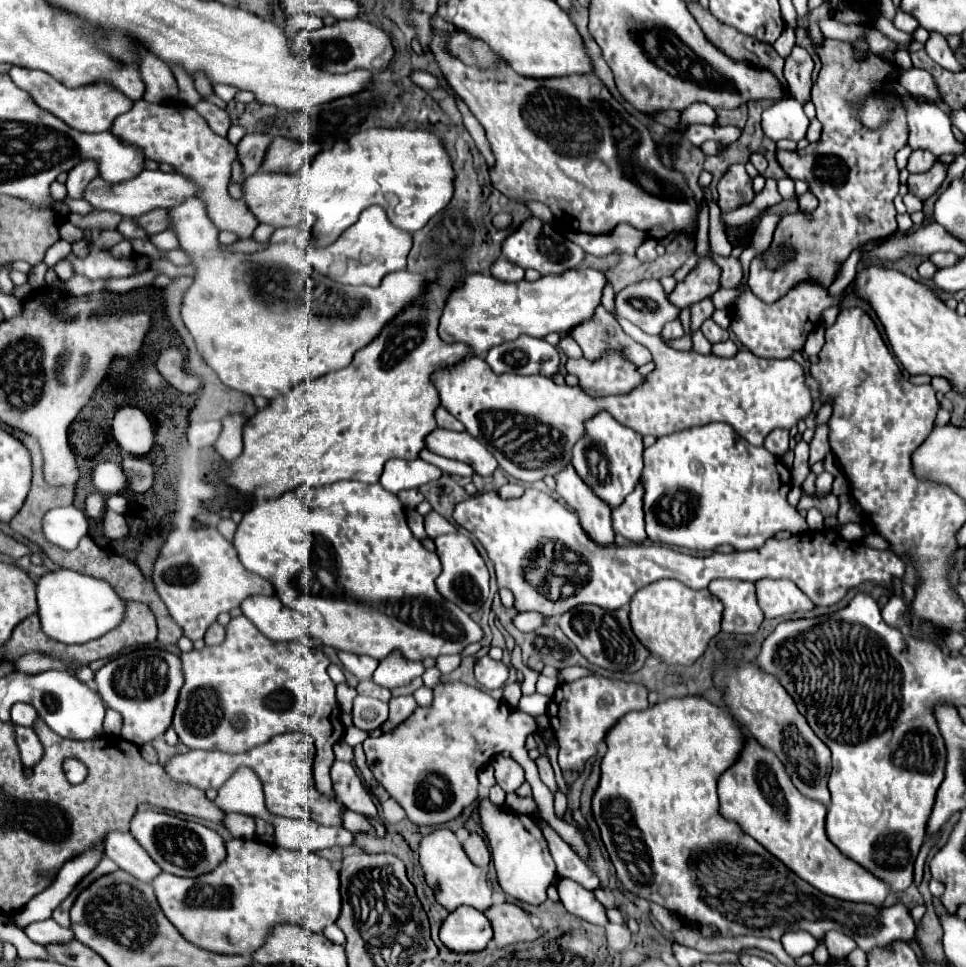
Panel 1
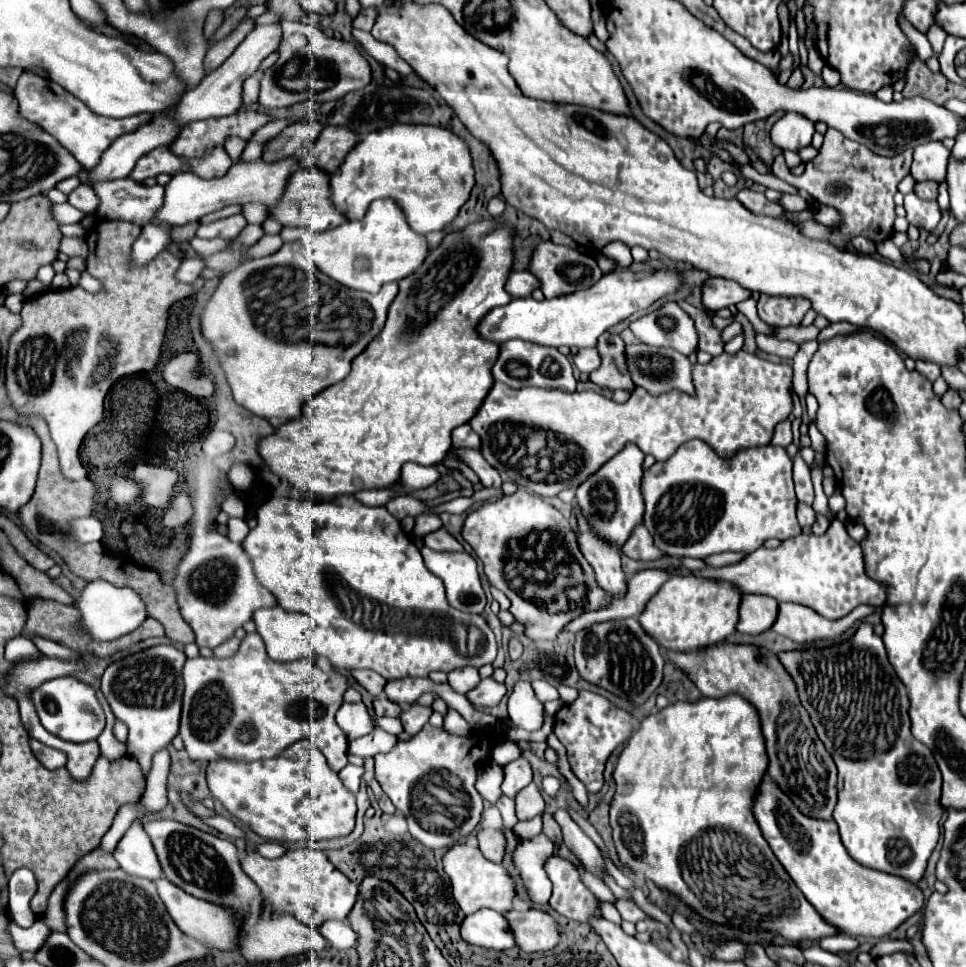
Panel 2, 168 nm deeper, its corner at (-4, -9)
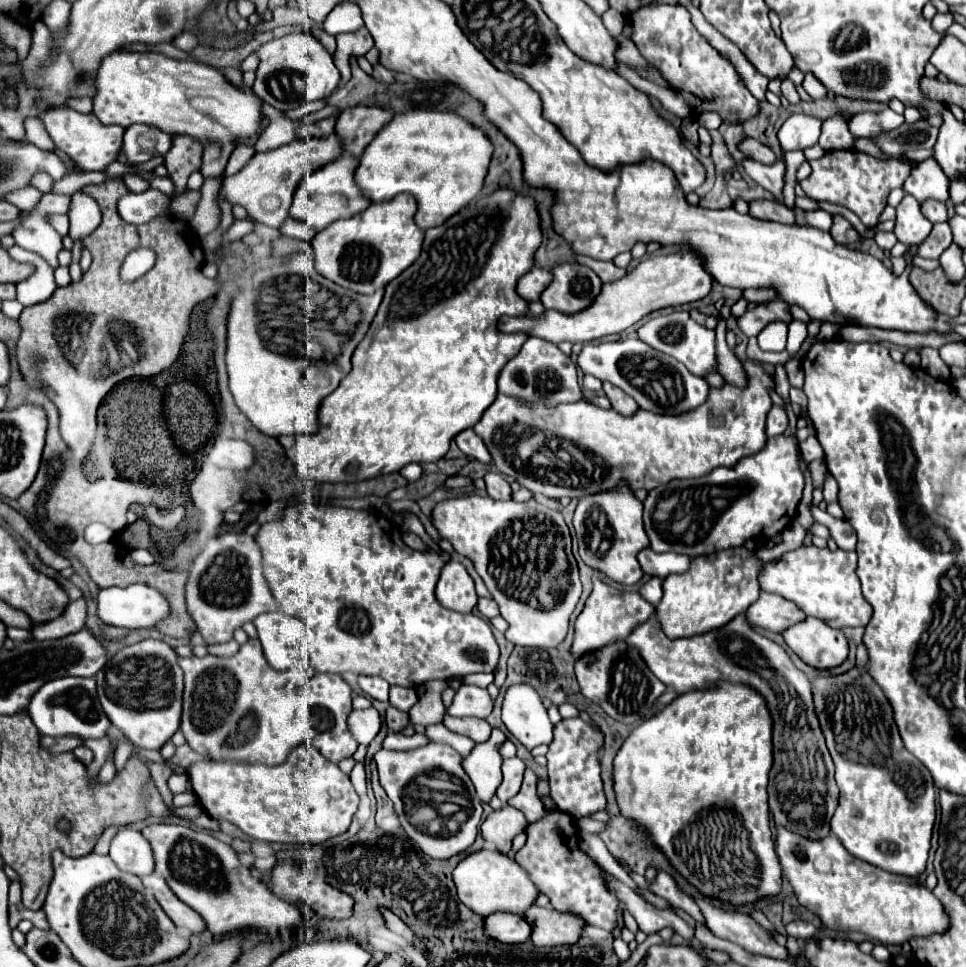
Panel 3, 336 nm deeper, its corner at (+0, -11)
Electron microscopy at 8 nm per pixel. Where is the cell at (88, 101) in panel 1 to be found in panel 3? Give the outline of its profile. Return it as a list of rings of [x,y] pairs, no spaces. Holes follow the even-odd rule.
[[[57,108],[43,112],[39,116],[45,122],[47,132],[51,134],[55,146],[73,158],[83,170],[105,170],[111,162],[117,160],[121,144],[123,144],[123,128],[121,126],[105,126],[93,114],[79,114],[73,108]]]

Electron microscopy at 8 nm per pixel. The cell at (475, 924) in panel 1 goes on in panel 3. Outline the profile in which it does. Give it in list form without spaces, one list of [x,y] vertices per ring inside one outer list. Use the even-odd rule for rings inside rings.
[[[495,912],[485,918],[485,934],[499,942],[515,944],[525,942],[529,938],[529,922],[521,914],[511,912]]]

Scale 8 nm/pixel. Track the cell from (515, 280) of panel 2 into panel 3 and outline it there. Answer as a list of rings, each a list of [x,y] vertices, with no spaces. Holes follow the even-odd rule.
[[[533,268],[531,272],[527,272],[519,284],[517,284],[517,292],[521,298],[525,298],[527,302],[537,302],[541,292],[551,284],[553,274],[547,268]]]

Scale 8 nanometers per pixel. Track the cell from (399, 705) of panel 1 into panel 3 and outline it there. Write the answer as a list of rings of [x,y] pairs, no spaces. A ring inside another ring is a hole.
[[[431,680],[429,684],[425,684],[425,688],[427,688],[427,692],[419,698],[419,702],[409,712],[411,722],[423,724],[423,726],[439,724],[439,722],[443,722],[443,716],[445,716],[445,706],[443,706],[441,694],[447,688],[447,682]]]

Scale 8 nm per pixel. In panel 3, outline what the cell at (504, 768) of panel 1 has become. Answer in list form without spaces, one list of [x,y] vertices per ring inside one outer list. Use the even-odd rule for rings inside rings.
[[[515,756],[515,758],[507,758],[503,762],[503,782],[497,788],[497,796],[503,804],[507,804],[507,800],[521,788],[521,780],[523,780],[523,770],[525,764]]]

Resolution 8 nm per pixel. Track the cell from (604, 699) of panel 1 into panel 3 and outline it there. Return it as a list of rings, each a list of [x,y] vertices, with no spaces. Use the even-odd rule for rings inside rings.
[[[581,718],[561,720],[555,726],[555,738],[549,744],[549,752],[547,752],[551,798],[563,812],[571,814],[575,820],[605,810],[607,806],[607,798],[601,782],[601,768],[597,760],[597,750],[601,746],[603,746],[601,730],[597,726],[585,724]]]

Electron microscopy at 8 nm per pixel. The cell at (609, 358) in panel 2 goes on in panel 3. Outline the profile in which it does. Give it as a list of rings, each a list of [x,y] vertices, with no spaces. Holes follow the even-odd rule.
[[[603,384],[603,390],[605,390],[607,398],[611,400],[611,408],[617,410],[619,414],[631,416],[633,412],[639,410],[637,402],[635,402],[633,398],[629,398],[629,396],[627,396],[623,390],[619,390],[617,386],[613,386],[613,384]]]

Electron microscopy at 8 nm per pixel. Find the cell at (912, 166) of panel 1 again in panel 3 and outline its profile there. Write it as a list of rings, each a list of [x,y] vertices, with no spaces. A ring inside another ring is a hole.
[[[927,200],[921,204],[921,212],[923,216],[931,222],[931,224],[937,224],[937,222],[947,222],[947,208],[945,204],[937,202],[937,200]]]

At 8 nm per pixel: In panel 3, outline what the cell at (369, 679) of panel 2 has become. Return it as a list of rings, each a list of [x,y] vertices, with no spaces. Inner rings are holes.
[[[359,676],[359,686],[373,700],[389,700],[389,684],[385,684],[385,680],[381,680],[379,676]]]

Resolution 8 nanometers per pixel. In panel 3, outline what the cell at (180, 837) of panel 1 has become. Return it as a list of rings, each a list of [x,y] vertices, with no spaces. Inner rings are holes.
[[[151,824],[141,834],[153,848],[155,874],[163,876],[173,894],[203,918],[209,932],[227,934],[245,928],[279,932],[283,928],[303,928],[305,922],[299,908],[277,898],[265,882],[253,878],[251,870],[239,862],[229,844],[211,834],[177,824]]]

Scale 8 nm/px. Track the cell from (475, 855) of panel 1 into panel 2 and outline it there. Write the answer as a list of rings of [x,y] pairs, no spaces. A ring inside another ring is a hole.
[[[481,830],[477,834],[479,838],[479,850],[481,854],[491,860],[491,862],[497,862],[501,864],[503,860],[503,852],[505,852],[505,838],[503,838],[503,832],[501,830]]]

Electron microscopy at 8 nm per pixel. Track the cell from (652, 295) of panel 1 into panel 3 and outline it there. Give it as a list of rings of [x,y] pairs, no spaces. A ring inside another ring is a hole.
[[[675,310],[667,316],[657,316],[647,320],[639,330],[639,338],[649,344],[651,348],[673,356],[675,360],[683,362],[689,372],[697,376],[707,376],[711,372],[717,372],[717,352],[715,352],[715,330],[709,330],[701,324],[697,324],[687,310]]]

